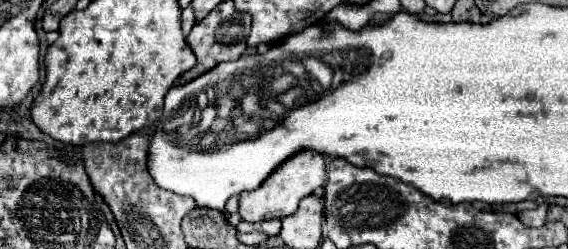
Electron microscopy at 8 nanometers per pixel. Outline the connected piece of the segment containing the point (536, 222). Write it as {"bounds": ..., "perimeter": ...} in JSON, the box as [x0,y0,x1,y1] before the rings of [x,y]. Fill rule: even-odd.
{"bounds":[519,205,548,228],"perimeter":[[[539,205],[539,208],[535,210],[525,210],[525,212],[519,212],[519,220],[525,224],[525,226],[531,226],[531,228],[537,228],[537,226],[543,226],[545,224],[545,214],[547,214],[548,207],[546,205]]]}

